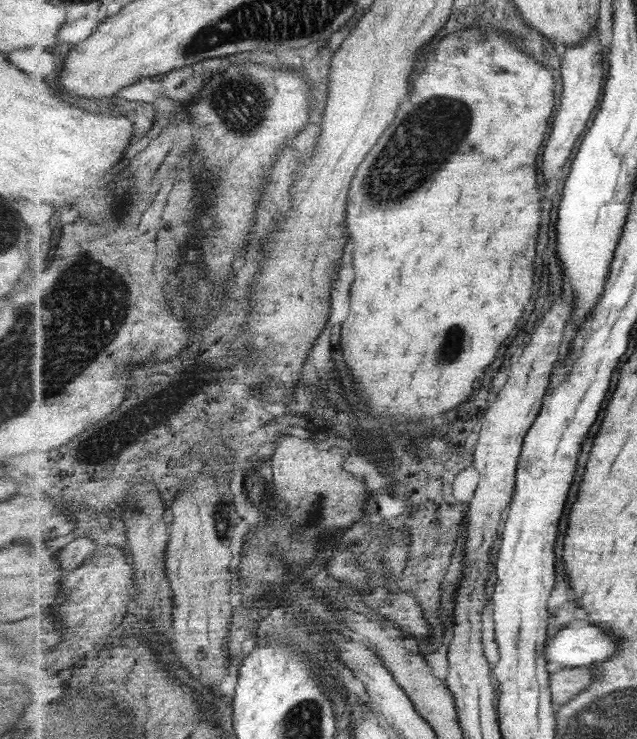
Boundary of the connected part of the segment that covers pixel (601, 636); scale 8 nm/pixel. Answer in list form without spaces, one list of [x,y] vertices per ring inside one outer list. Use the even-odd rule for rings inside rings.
[[[575,620],[569,626],[557,631],[556,636],[547,642],[545,650],[548,662],[559,663],[563,668],[591,667],[597,662],[609,660],[615,652],[617,652],[617,642],[587,620]]]

